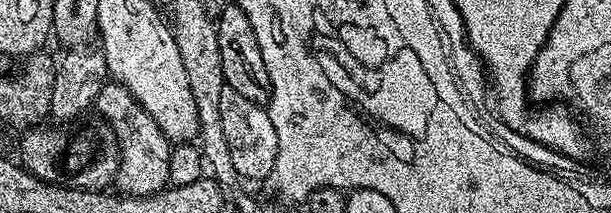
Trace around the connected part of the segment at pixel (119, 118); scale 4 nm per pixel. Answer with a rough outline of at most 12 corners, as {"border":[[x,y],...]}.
{"border":[[121,83],[94,111],[120,147],[115,186],[156,195],[169,186],[170,141]]}

